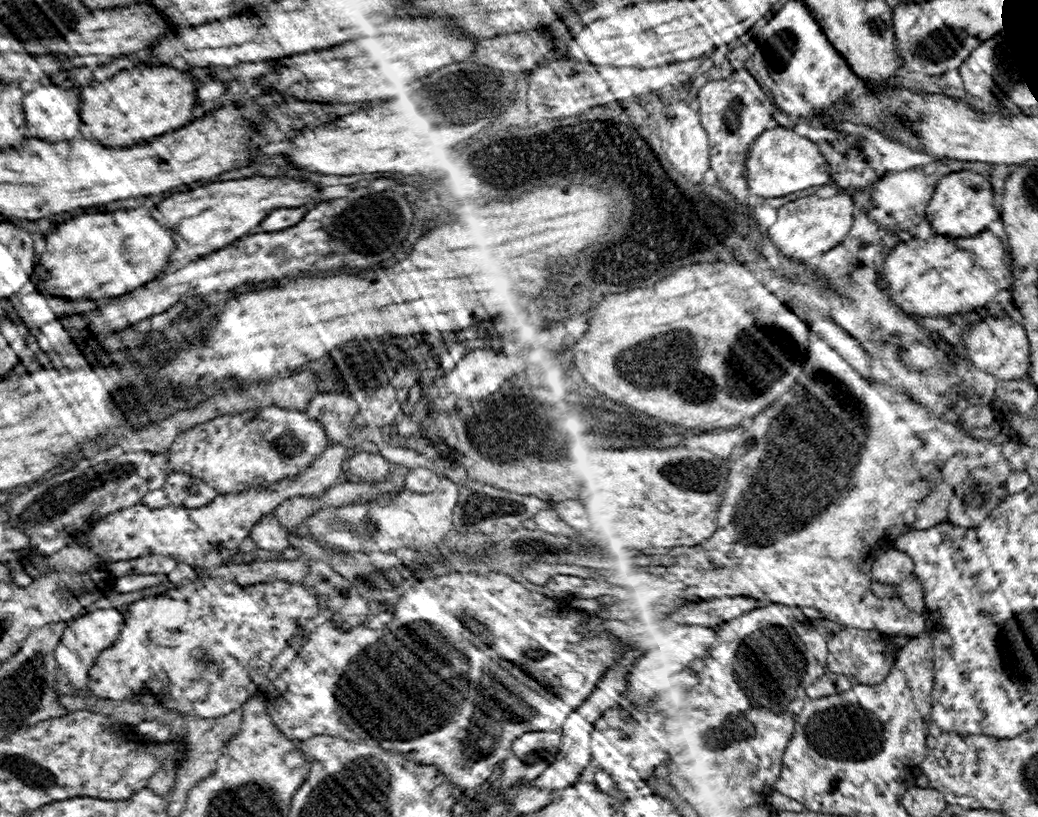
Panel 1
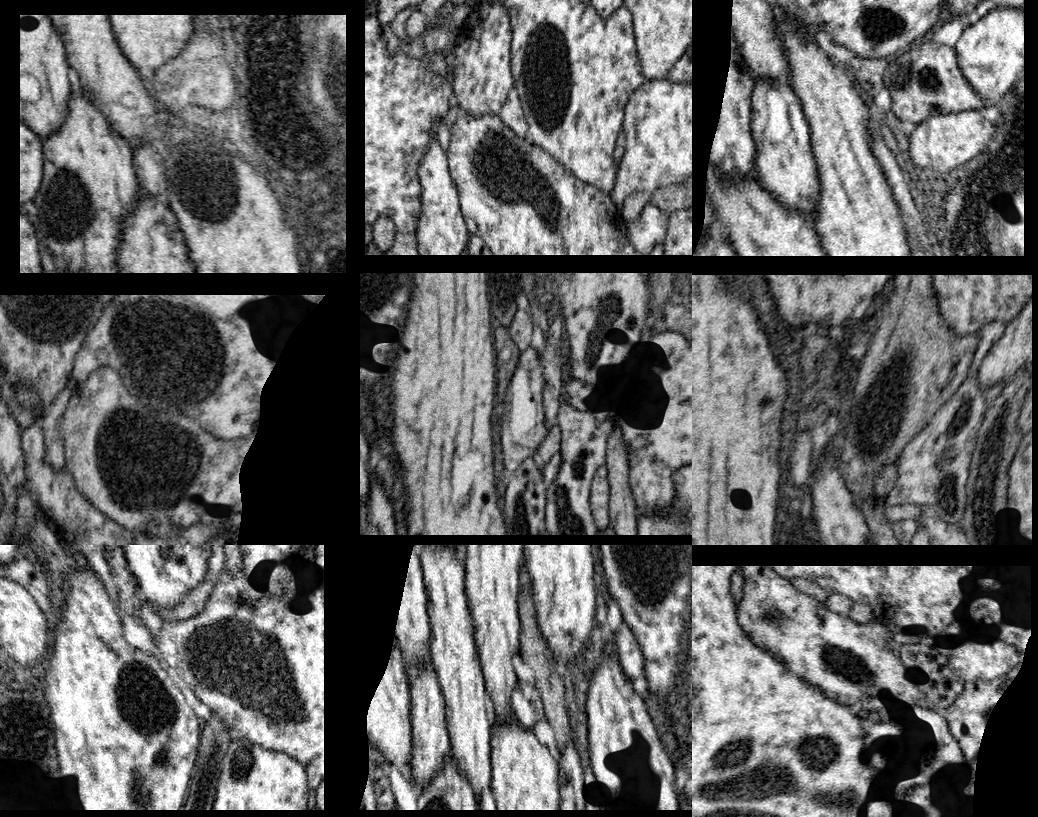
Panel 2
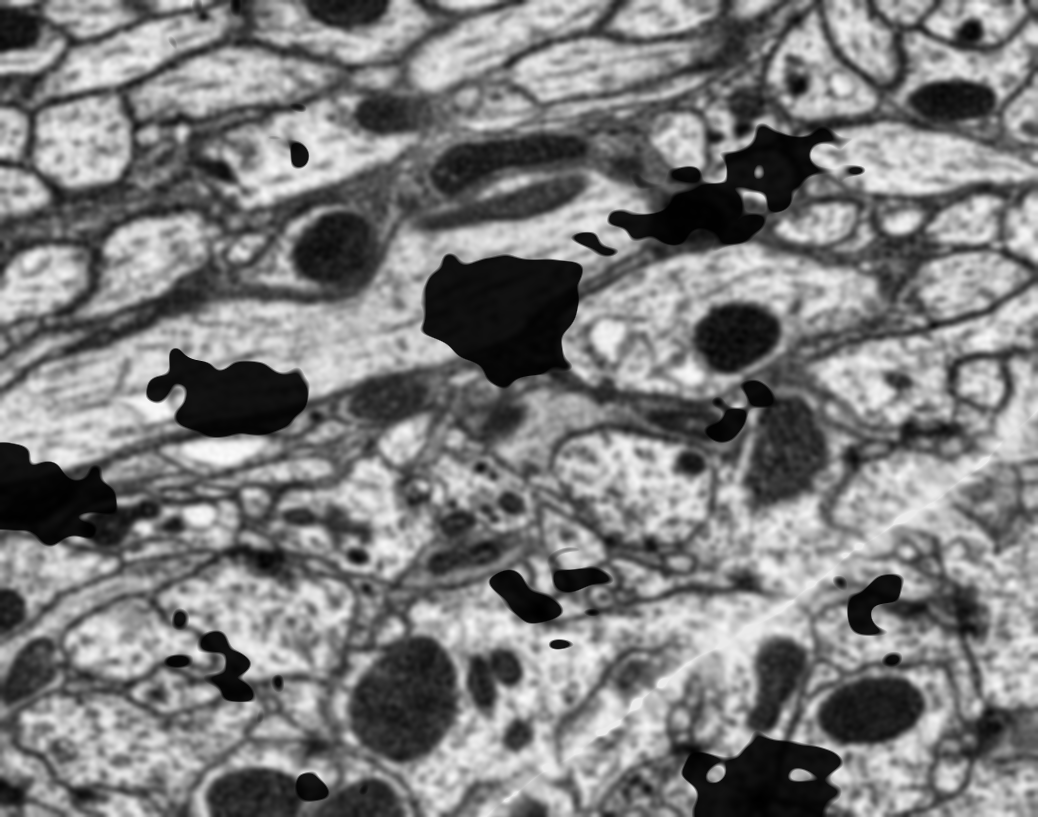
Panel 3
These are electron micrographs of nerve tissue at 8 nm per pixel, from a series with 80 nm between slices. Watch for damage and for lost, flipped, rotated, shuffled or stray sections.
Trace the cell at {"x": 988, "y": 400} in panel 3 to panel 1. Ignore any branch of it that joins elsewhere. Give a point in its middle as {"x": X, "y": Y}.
{"x": 1003, "y": 347}

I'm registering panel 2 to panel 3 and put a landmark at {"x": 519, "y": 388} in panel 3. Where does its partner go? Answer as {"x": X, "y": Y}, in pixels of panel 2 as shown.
{"x": 857, "y": 381}

